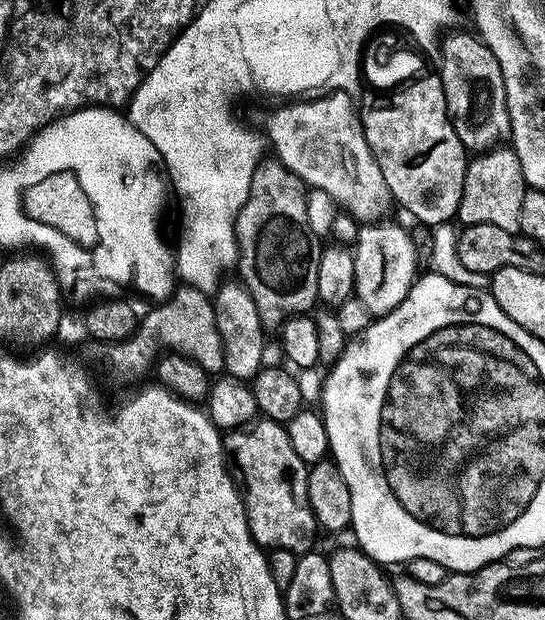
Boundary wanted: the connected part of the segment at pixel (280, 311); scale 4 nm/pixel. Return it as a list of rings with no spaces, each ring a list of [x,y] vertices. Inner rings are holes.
[[[279,160],[261,161],[250,196],[236,217],[239,281],[250,292],[266,328],[279,327],[287,318],[308,314],[318,302],[318,266],[321,244],[306,224],[308,190],[303,180]]]

